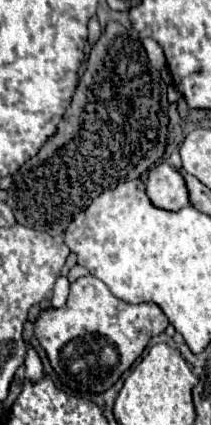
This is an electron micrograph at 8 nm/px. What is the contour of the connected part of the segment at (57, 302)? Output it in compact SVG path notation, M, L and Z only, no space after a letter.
M59 277L57 283L55 283L55 289L53 289L51 307L53 307L53 309L63 307L65 301L67 301L67 295L69 295L69 281L67 281L67 277Z

